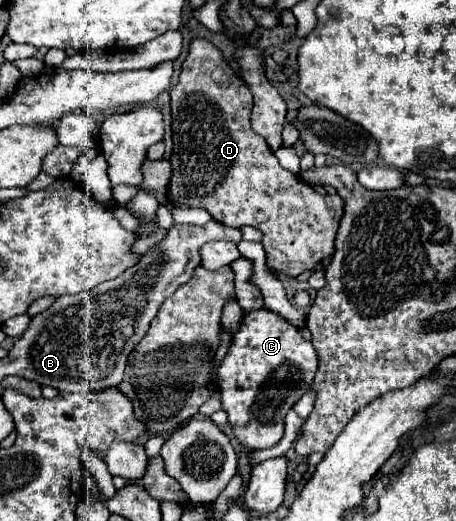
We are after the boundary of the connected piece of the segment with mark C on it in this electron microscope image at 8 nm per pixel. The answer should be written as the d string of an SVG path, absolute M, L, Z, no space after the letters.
M260 308L246 312L240 320L238 332L234 332L230 348L218 368L218 388L222 398L222 410L228 414L228 422L232 426L234 436L238 442L250 450L270 448L274 446L282 434L284 434L284 416L288 410L294 408L294 404L300 400L304 392L308 392L310 382L314 380L314 374L318 370L318 356L312 346L312 342L304 340L294 324L290 324L286 318L274 314L272 310Z

